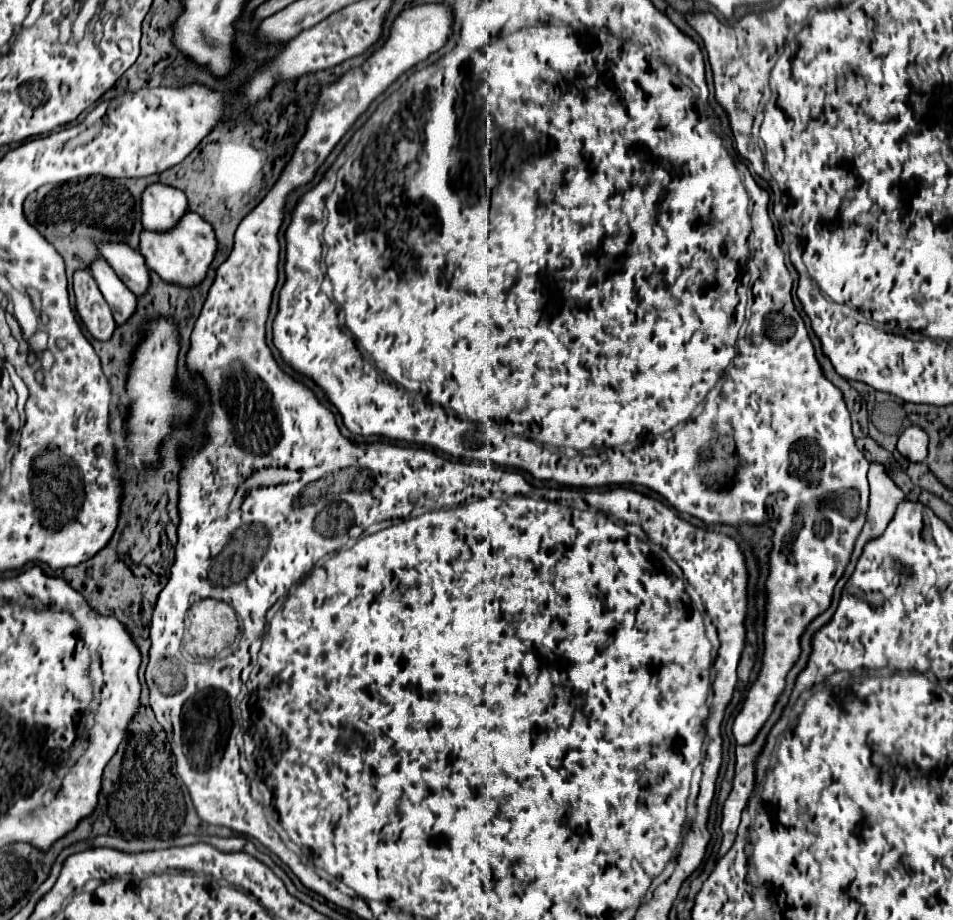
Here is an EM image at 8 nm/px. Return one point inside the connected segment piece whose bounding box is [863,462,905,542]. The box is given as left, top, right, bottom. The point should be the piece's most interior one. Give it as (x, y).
(885, 493)

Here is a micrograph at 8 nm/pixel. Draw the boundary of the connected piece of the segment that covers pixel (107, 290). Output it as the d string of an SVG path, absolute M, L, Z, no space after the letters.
M103 258L93 260L89 264L89 272L95 278L103 298L107 300L115 322L123 324L135 312L137 296L119 280L119 276L111 270L111 266Z

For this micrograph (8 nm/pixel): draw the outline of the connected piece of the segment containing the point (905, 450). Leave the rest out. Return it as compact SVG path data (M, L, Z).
M909 426L903 430L897 442L897 450L911 462L923 462L927 458L929 436L921 426Z

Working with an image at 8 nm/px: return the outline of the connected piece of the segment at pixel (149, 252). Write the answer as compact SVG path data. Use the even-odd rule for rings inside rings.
M185 212L179 222L165 232L143 230L139 242L139 252L143 252L149 270L157 272L167 282L177 282L183 286L197 286L205 278L205 272L215 256L215 248L217 240L211 224L195 212Z

